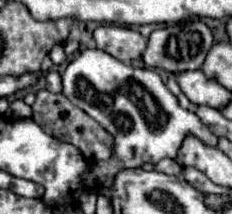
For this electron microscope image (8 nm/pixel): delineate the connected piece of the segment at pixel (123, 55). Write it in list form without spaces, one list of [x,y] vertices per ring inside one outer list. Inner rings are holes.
[[[97,26],[93,38],[99,50],[109,52],[125,64],[139,58],[147,46],[147,40],[137,30],[125,26]]]

